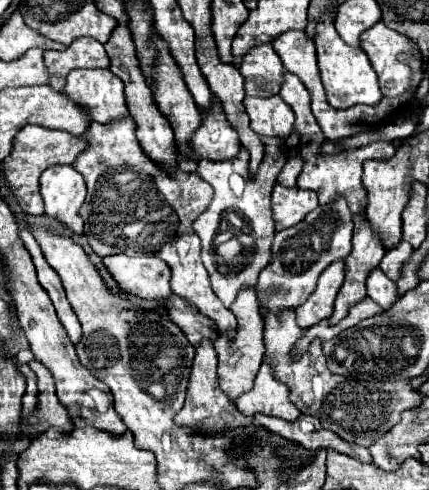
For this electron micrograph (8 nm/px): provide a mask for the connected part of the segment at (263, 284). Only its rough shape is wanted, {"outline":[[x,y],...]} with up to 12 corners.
{"outline":[[345,199],[279,231],[261,315],[299,307],[351,251]]}

